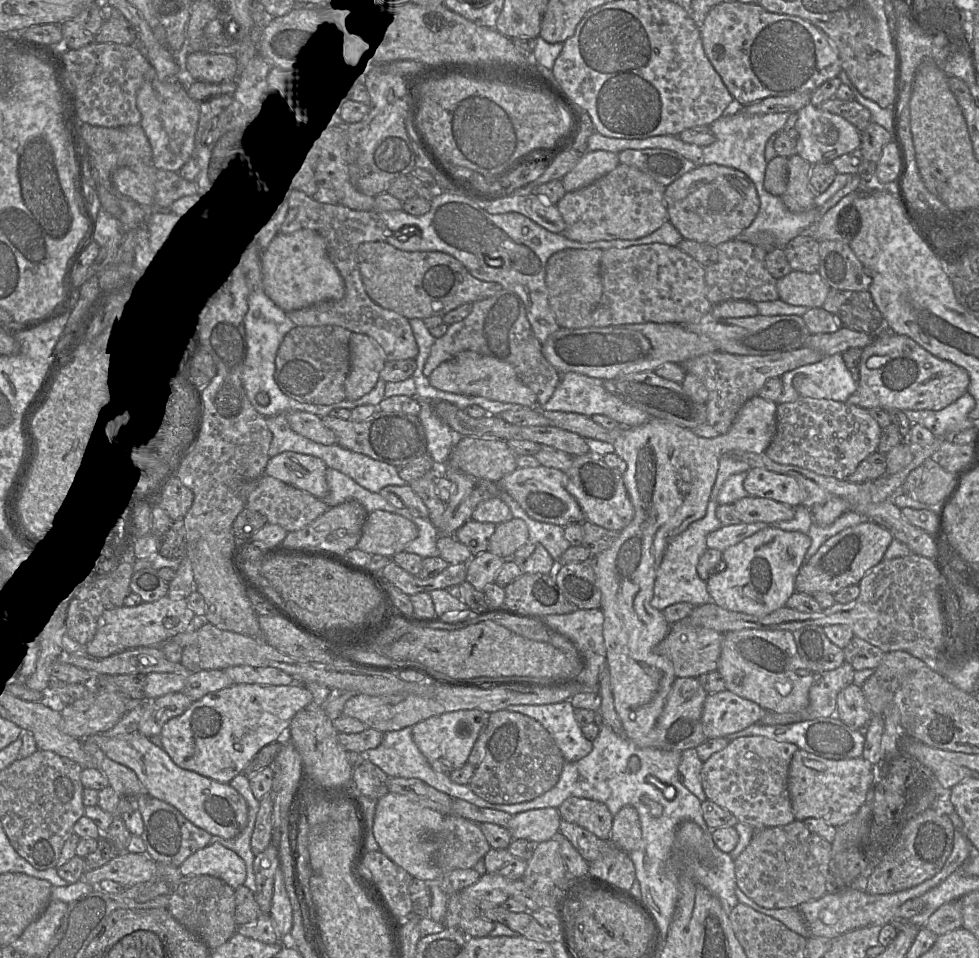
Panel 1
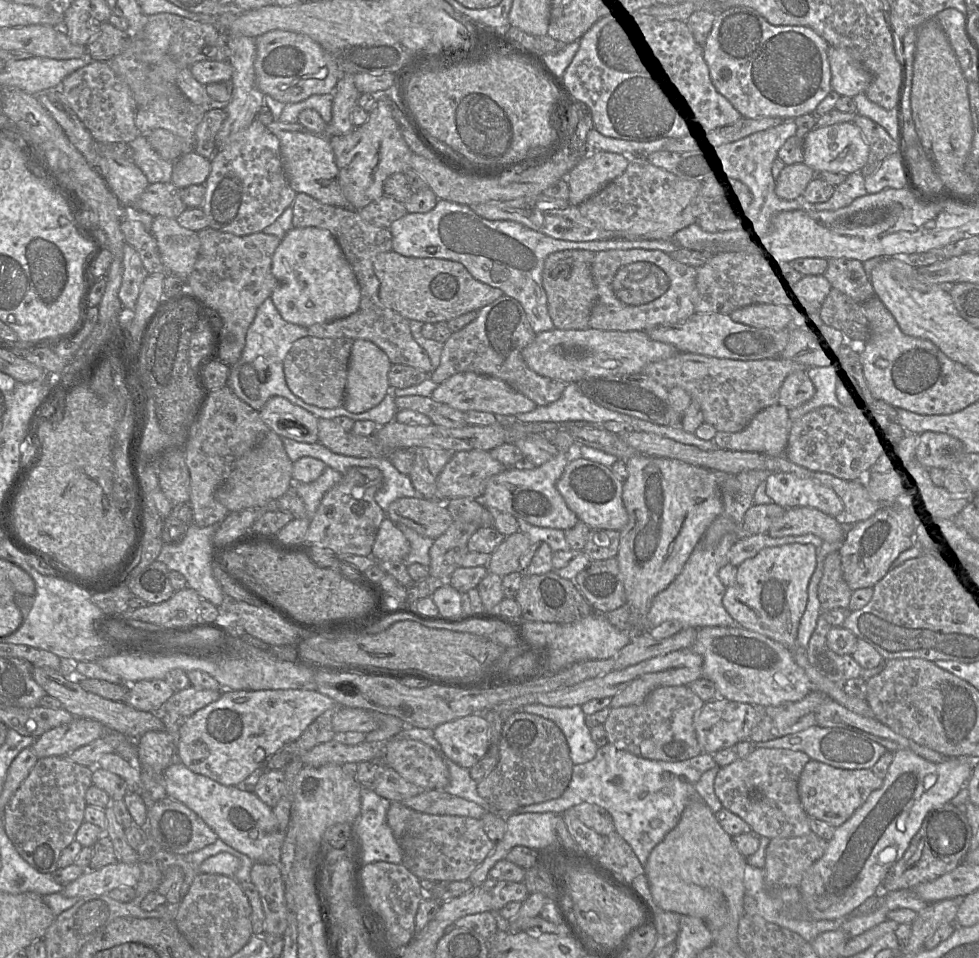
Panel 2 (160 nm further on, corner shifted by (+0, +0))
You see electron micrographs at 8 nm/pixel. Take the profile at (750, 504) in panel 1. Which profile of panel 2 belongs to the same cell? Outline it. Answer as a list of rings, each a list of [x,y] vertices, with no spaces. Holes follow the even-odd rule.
[[[792,507],[786,509],[773,521],[766,534],[775,538],[814,534],[823,541],[841,544],[845,536],[845,528],[835,517],[815,508]]]

